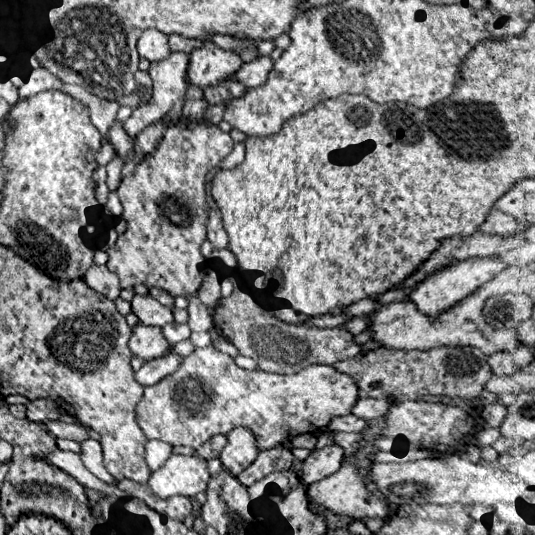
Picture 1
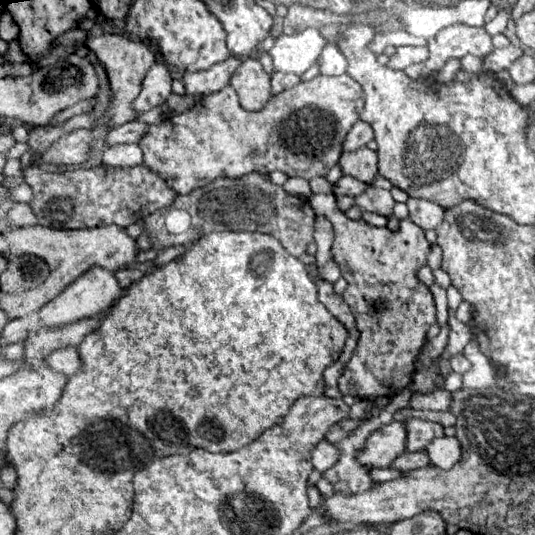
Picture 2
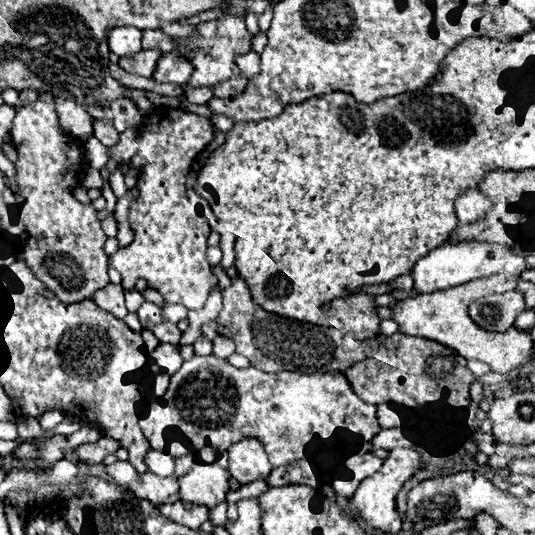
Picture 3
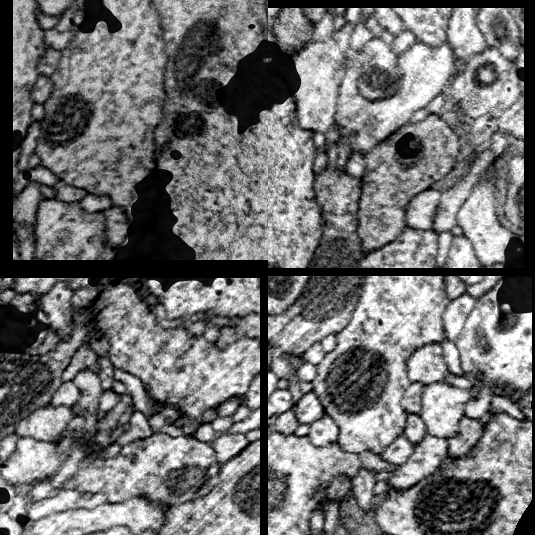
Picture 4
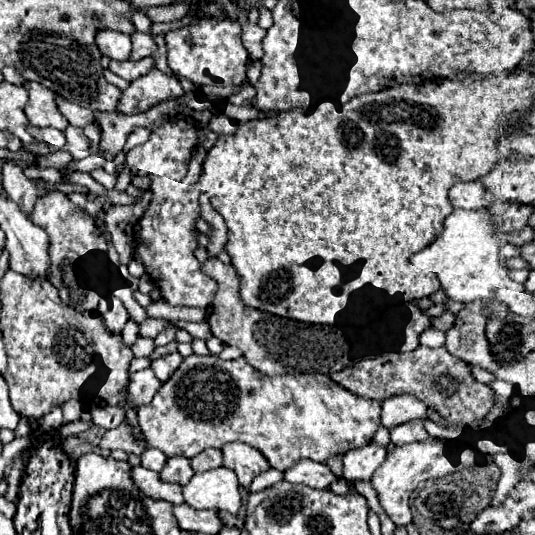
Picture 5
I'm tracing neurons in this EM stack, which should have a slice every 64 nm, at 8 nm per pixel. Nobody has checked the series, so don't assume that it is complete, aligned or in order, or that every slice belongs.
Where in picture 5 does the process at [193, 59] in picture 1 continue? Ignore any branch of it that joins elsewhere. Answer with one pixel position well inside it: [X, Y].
[156, 87]

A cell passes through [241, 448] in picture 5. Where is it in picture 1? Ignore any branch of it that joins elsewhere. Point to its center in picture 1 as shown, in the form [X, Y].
[242, 451]

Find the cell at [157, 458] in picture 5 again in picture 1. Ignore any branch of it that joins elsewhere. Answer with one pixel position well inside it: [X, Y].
[156, 451]

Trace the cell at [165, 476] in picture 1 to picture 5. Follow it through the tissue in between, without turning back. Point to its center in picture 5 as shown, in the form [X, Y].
[219, 489]

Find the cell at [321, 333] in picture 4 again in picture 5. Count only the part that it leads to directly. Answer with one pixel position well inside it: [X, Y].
[275, 346]

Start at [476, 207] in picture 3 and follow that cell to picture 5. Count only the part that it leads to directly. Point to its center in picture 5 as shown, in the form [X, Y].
[463, 196]

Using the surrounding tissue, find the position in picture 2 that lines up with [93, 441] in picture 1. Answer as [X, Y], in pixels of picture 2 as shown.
[389, 53]

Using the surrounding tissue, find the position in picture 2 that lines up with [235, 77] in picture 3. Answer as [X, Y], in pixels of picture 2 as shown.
[331, 439]

